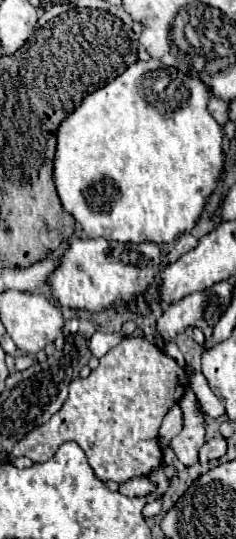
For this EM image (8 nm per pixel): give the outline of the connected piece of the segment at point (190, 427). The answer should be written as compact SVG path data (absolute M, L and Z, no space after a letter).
M188 389L180 401L182 411L184 411L184 429L180 435L176 435L170 441L170 449L176 453L176 457L186 465L194 465L198 461L198 451L204 445L204 433L206 433L206 423L204 415L194 409L196 395L192 389Z

